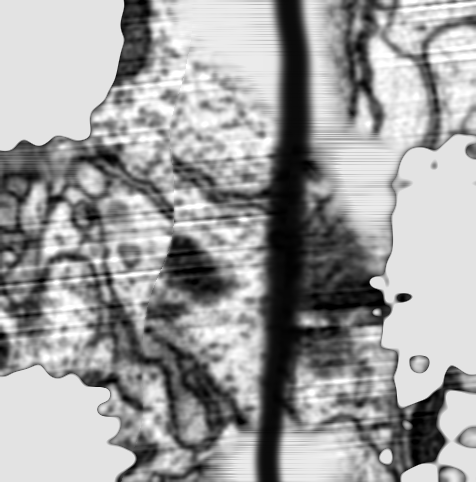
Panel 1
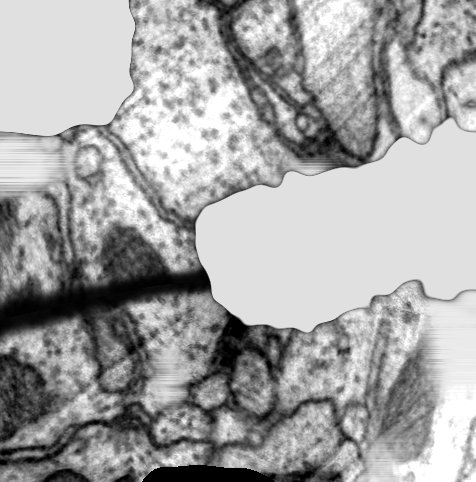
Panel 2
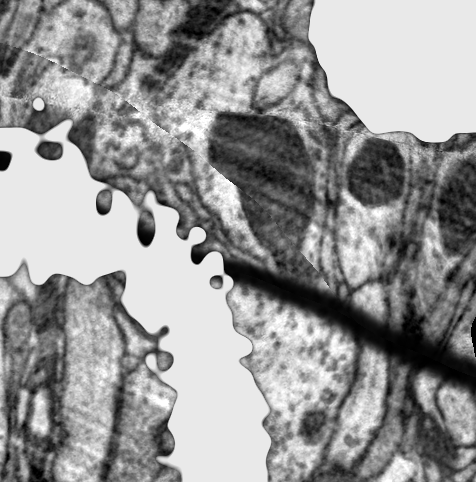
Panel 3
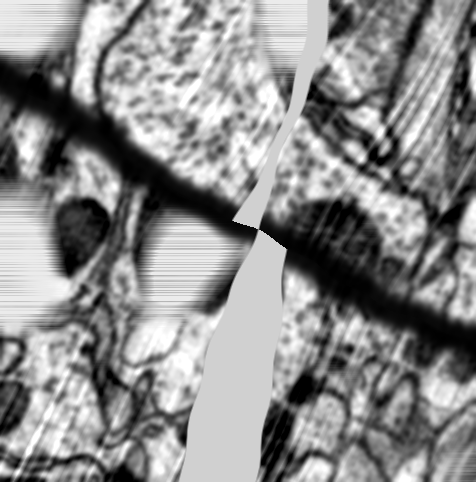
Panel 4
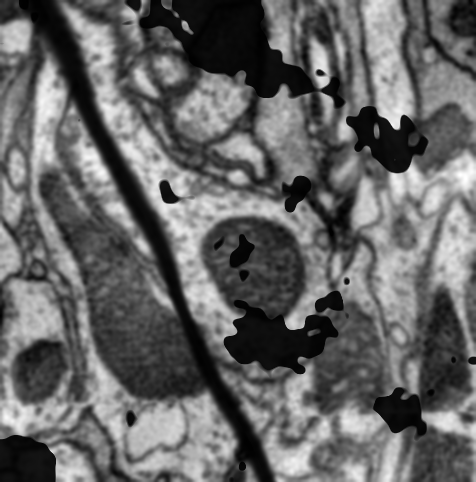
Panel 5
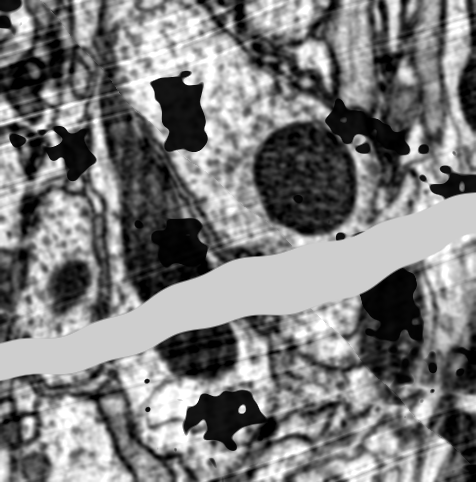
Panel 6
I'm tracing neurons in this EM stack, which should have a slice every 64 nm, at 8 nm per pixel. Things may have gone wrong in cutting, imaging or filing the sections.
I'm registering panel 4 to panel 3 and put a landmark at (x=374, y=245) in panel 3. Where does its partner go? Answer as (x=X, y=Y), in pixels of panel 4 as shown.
(x=88, y=159)

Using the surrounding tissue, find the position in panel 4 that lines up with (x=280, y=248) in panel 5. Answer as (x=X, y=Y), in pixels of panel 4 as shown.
(x=364, y=244)

